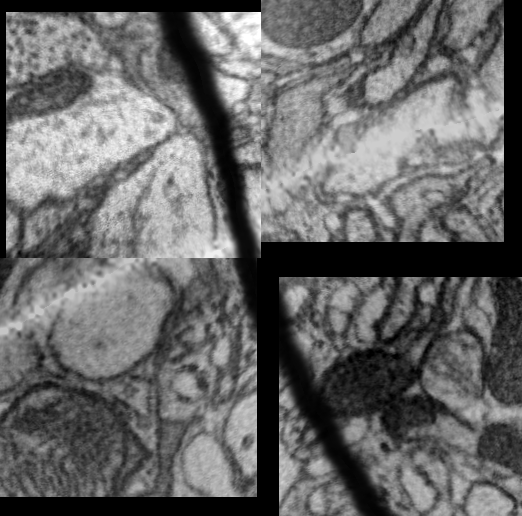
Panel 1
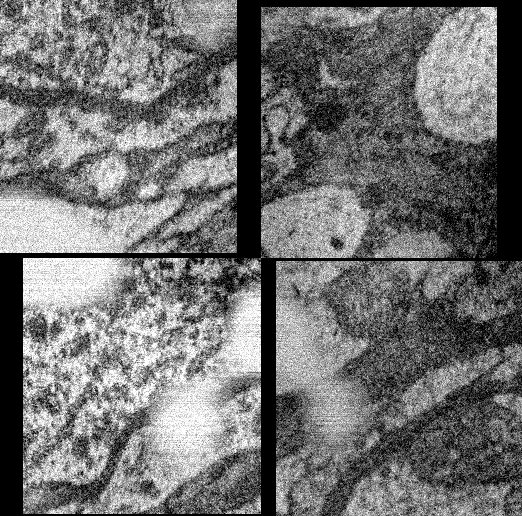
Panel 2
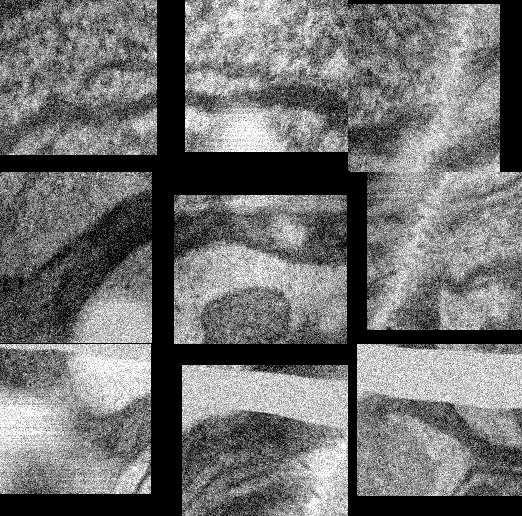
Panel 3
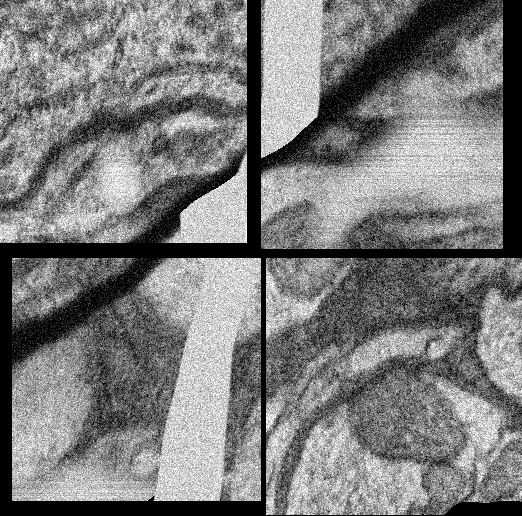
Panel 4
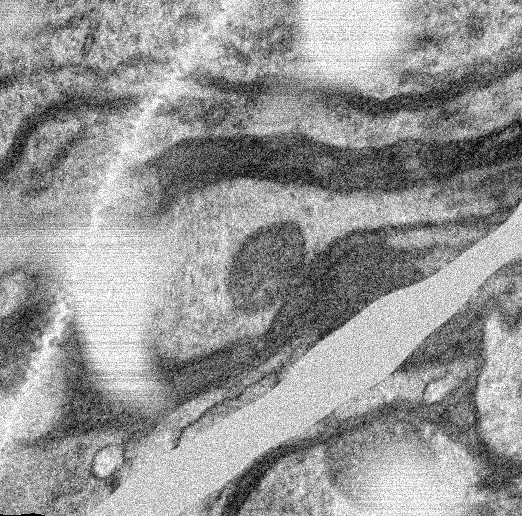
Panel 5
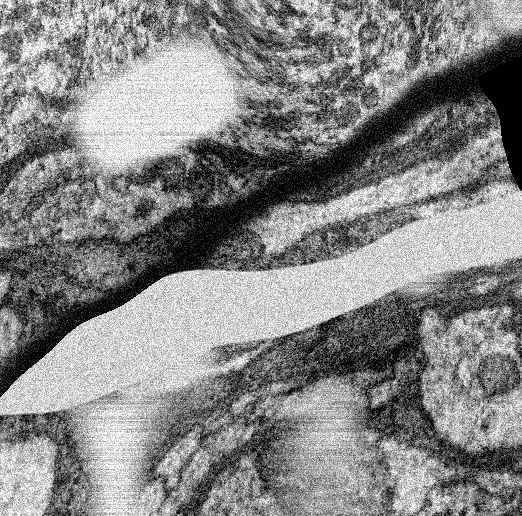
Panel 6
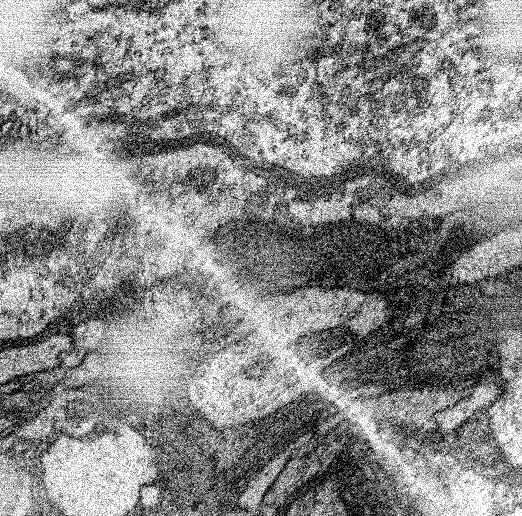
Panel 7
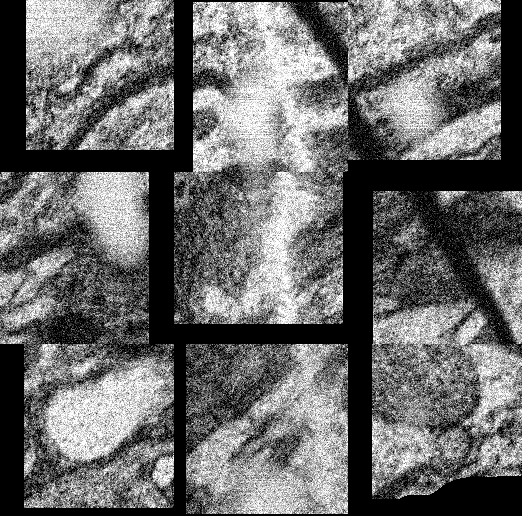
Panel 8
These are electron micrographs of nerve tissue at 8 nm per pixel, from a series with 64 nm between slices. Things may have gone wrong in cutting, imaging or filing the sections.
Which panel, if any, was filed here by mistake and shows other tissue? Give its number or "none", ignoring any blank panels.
1

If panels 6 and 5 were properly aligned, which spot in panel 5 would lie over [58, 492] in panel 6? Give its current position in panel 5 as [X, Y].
[79, 400]

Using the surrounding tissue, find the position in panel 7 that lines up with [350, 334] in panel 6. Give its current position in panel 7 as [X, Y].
[419, 357]

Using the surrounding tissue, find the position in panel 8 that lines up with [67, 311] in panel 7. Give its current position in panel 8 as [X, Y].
[8, 253]

